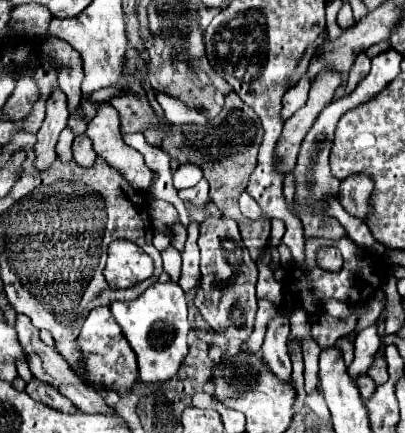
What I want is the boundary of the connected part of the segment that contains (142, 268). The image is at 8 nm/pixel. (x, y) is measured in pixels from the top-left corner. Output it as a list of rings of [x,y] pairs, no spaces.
[[[118,239],[110,243],[104,277],[112,289],[134,287],[150,275],[152,259],[134,241]]]

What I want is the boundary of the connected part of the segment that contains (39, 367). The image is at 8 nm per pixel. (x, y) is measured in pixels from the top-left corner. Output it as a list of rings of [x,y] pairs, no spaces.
[[[22,313],[16,315],[14,329],[16,329],[16,333],[18,333],[18,339],[20,339],[20,343],[22,343],[24,351],[26,351],[26,355],[28,355],[28,359],[30,359],[28,365],[30,365],[30,371],[32,371],[32,375],[34,375],[36,379],[46,381],[48,385],[52,385],[54,389],[58,389],[58,393],[62,393],[64,397],[68,397],[68,399],[76,405],[76,409],[78,409],[80,413],[98,413],[98,415],[108,415],[108,413],[110,413],[110,415],[118,415],[116,409],[106,403],[106,399],[104,399],[104,395],[102,395],[100,391],[94,391],[94,389],[86,387],[86,385],[80,381],[80,377],[68,367],[68,363],[62,359],[62,355],[58,355],[56,349],[48,347],[48,345],[40,339],[38,329],[30,323],[30,319],[26,319],[26,315],[22,315]]]

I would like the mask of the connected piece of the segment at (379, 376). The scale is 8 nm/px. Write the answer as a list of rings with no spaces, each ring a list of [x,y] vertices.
[[[376,353],[376,361],[372,365],[372,369],[368,371],[368,375],[374,379],[376,385],[386,383],[388,381],[388,371],[386,371],[386,361],[380,357],[380,353]]]

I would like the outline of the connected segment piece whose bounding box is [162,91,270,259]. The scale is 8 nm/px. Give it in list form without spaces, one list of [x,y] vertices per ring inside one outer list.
[[[230,91],[224,99],[222,113],[210,121],[206,127],[186,127],[186,125],[176,125],[172,129],[172,137],[164,139],[162,149],[170,155],[176,157],[180,163],[196,163],[202,167],[204,177],[210,183],[210,197],[218,205],[224,217],[230,217],[238,223],[242,241],[250,249],[252,259],[258,257],[260,249],[266,247],[268,237],[270,237],[270,221],[268,219],[258,219],[250,221],[238,211],[238,195],[246,189],[246,183],[256,167],[256,157],[258,157],[258,147],[262,141],[262,125],[258,115],[240,99],[236,91]]]

